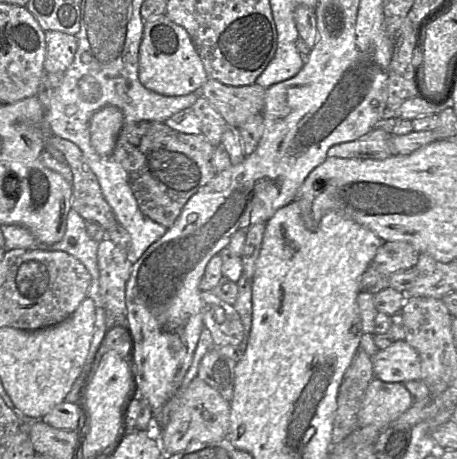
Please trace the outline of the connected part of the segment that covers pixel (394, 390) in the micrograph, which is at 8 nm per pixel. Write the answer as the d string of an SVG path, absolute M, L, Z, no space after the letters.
M374 377L366 387L358 412L359 427L386 427L414 402L403 383L386 382Z

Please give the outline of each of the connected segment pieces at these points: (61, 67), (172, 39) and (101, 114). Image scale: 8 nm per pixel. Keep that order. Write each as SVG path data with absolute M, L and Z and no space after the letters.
M45 31L45 40L45 72L65 72L74 60L78 46L76 36L60 31Z
M166 14L144 21L138 75L147 89L165 96L199 93L209 78L187 31L172 22Z
M105 106L92 115L89 123L90 140L100 156L112 155L117 136L123 125L123 112L116 106Z

